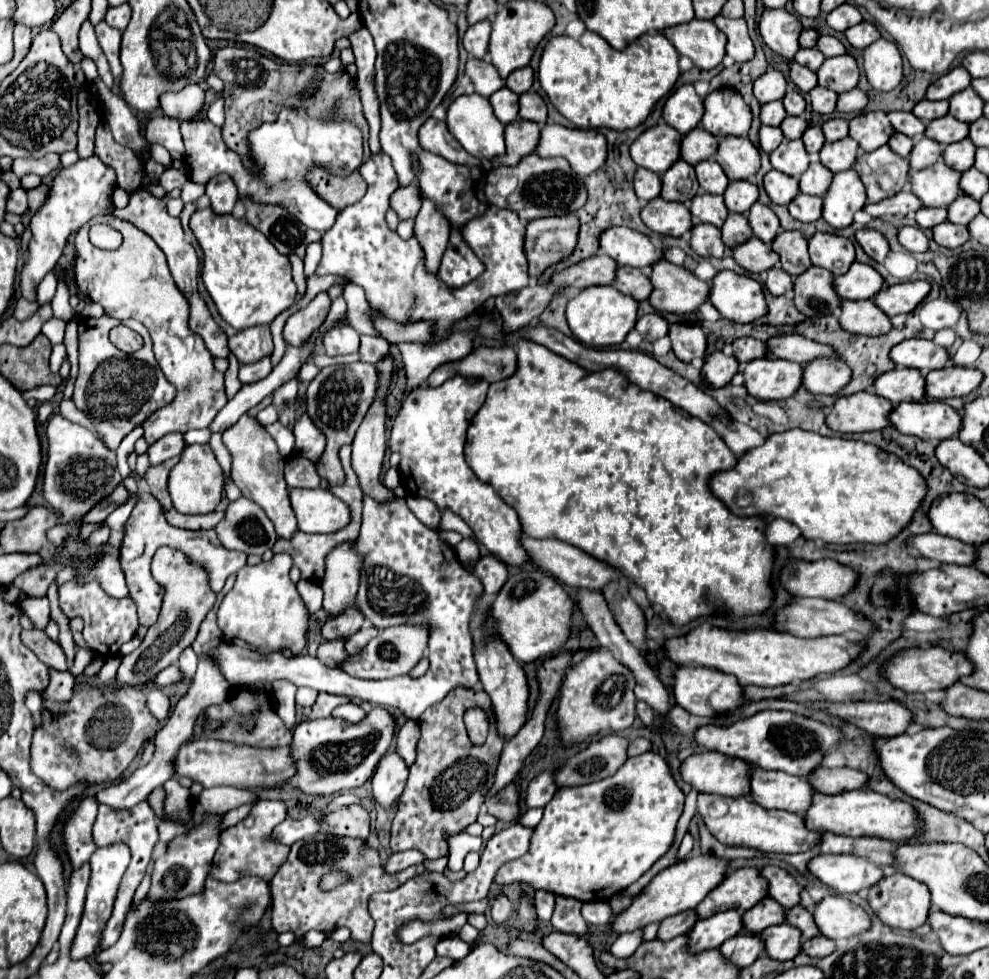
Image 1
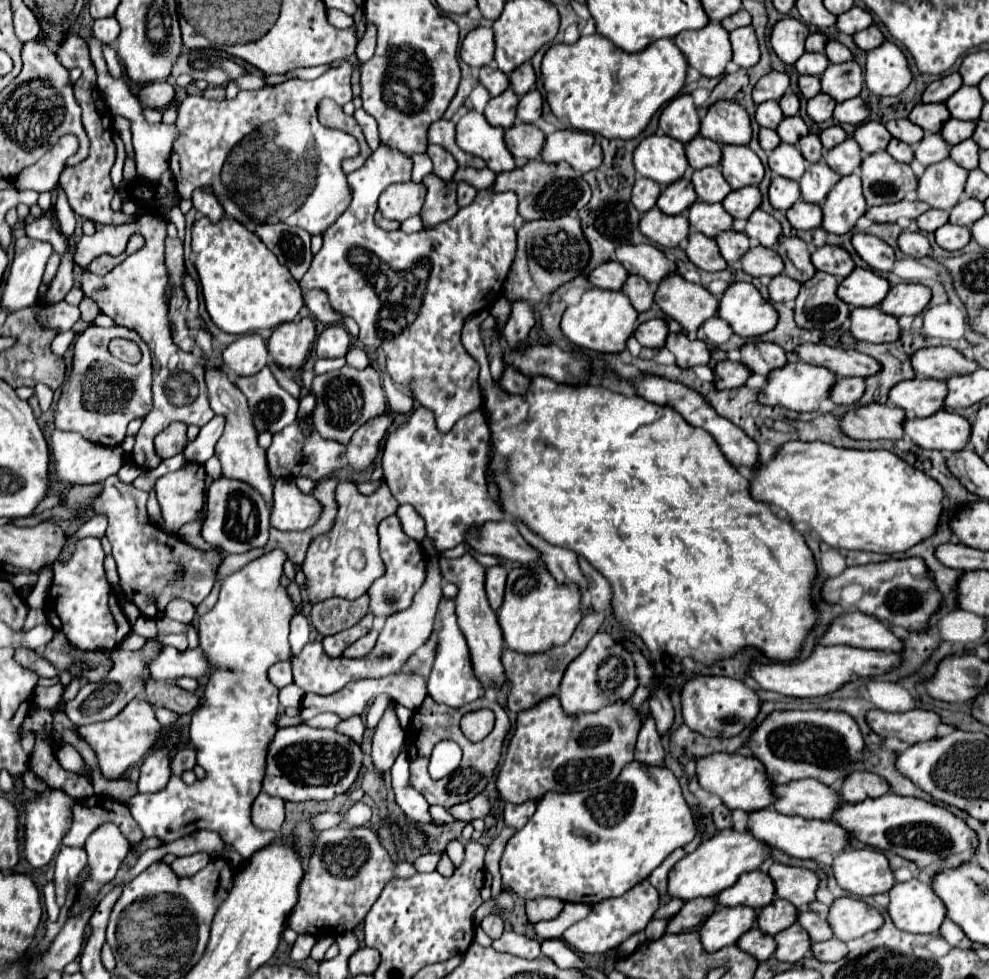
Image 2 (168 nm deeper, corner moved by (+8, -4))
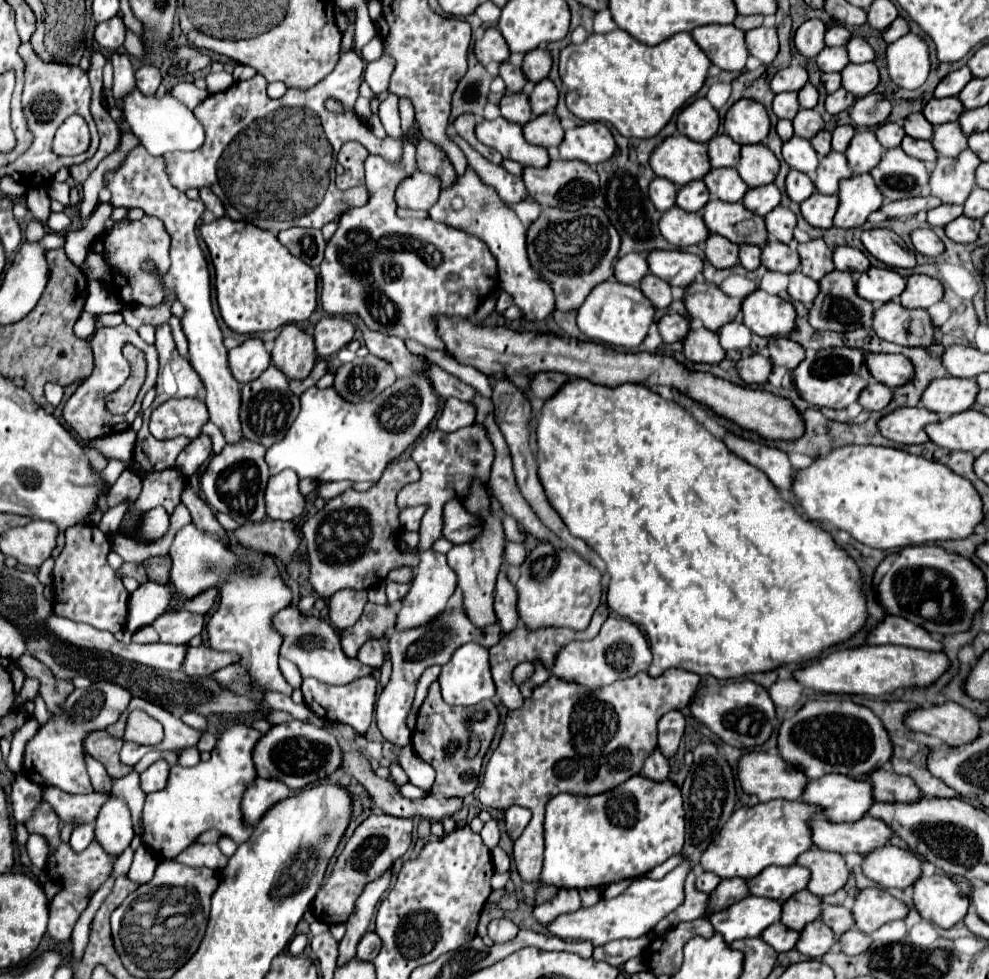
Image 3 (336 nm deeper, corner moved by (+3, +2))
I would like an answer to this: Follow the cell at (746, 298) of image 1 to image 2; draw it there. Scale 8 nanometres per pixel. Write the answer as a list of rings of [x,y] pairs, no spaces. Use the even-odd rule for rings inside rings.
[[[732,282],[720,298],[718,316],[744,338],[762,336],[776,326],[778,314],[768,300],[748,282]]]

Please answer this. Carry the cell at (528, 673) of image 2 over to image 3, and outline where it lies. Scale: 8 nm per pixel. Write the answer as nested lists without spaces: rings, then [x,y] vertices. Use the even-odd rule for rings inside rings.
[[[601,604],[601,606],[595,610],[595,614],[593,614],[591,624],[589,624],[585,630],[581,630],[581,632],[571,630],[571,628],[537,628],[537,630],[529,630],[529,628],[525,628],[523,622],[519,622],[519,626],[517,626],[513,632],[503,634],[501,640],[499,640],[499,644],[489,650],[489,654],[491,654],[491,674],[493,674],[493,680],[495,680],[495,686],[497,686],[497,700],[509,710],[520,708],[524,703],[524,699],[523,696],[521,696],[521,692],[519,692],[519,688],[517,688],[517,684],[515,684],[513,678],[511,678],[513,668],[515,668],[517,664],[521,664],[521,662],[533,662],[533,660],[537,660],[537,658],[543,660],[545,666],[553,664],[553,660],[555,660],[555,656],[557,656],[557,650],[559,650],[561,646],[565,646],[565,644],[569,644],[569,642],[573,642],[573,640],[589,640],[589,638],[597,636],[601,624],[603,624],[607,618],[609,618],[609,608],[607,608],[605,604]]]

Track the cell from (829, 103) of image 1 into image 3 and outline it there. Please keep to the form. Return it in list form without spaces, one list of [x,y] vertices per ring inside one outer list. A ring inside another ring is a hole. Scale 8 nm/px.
[[[839,88],[837,92],[833,92],[833,94],[827,96],[825,108],[827,108],[827,112],[831,112],[831,114],[839,114],[839,112],[851,108],[851,106],[853,106],[853,100],[855,100],[853,94],[845,92],[845,88]]]

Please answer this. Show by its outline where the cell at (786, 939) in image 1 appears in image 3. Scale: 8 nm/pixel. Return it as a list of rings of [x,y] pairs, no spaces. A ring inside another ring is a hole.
[[[817,920],[803,928],[801,938],[797,942],[797,950],[809,958],[821,958],[825,952],[835,948],[835,944],[837,944],[835,932],[821,920]]]

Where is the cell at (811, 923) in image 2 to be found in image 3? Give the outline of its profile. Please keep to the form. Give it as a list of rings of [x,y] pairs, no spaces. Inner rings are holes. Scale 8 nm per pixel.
[[[825,906],[823,914],[821,914],[821,920],[827,926],[831,926],[837,936],[841,936],[841,932],[847,932],[855,924],[853,912],[843,908],[843,906]]]

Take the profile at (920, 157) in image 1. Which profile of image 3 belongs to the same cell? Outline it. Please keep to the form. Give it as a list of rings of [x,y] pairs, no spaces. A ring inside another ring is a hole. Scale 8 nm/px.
[[[957,122],[935,126],[935,134],[931,142],[941,156],[957,156],[967,148],[967,136],[961,132],[961,126]]]

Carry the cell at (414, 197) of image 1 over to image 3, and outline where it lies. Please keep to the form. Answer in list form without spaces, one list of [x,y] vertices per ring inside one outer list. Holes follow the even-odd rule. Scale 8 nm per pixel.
[[[415,172],[413,176],[405,178],[397,192],[395,192],[395,202],[401,208],[411,208],[411,210],[429,210],[441,194],[441,180],[437,176],[421,174]]]

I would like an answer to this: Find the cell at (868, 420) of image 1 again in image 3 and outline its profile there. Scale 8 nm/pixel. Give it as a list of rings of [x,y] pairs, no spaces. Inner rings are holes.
[[[899,408],[879,420],[879,430],[899,444],[925,444],[929,442],[925,426],[933,422],[939,422],[939,418],[927,408]]]

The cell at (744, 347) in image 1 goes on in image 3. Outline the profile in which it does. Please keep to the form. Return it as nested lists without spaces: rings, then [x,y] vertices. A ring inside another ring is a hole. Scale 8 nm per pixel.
[[[771,338],[769,340],[769,356],[775,366],[793,370],[805,358],[805,350],[801,348],[801,344],[795,344],[789,338]]]

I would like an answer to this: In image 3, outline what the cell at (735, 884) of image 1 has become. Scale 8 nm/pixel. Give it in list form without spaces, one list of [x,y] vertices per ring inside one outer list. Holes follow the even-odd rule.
[[[773,866],[765,868],[759,876],[749,880],[749,890],[755,896],[773,898],[779,902],[789,900],[799,890],[805,890],[809,884],[809,868],[805,866]]]

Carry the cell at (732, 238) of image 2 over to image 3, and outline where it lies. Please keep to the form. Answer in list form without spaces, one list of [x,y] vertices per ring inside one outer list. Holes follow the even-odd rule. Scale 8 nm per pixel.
[[[743,244],[739,250],[739,260],[745,270],[757,270],[761,266],[761,248]]]

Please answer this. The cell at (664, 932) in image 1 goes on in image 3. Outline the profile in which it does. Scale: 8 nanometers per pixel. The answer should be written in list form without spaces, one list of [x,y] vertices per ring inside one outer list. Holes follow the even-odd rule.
[[[721,880],[721,884],[711,892],[711,912],[721,912],[747,894],[747,880]]]

